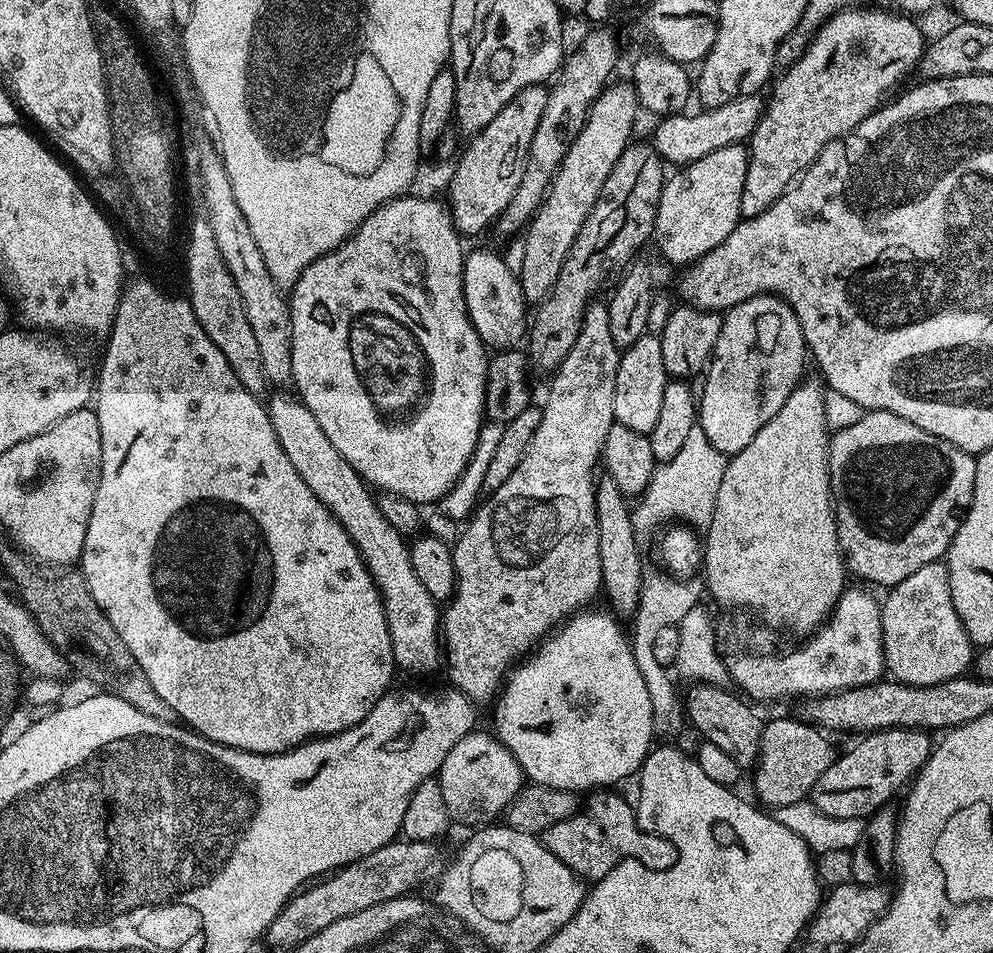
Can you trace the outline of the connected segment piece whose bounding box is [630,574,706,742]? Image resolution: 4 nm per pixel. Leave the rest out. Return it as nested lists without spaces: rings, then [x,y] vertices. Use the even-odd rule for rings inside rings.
[[[671,574],[663,575],[645,575],[644,589],[640,595],[640,607],[636,609],[630,622],[633,624],[632,628],[630,627],[630,639],[634,662],[638,662],[638,670],[642,674],[642,682],[646,682],[646,690],[650,693],[650,706],[654,714],[654,733],[659,739],[660,736],[664,739],[661,741],[676,742],[676,739],[680,736],[680,731],[684,728],[684,724],[686,728],[686,716],[682,711],[682,696],[680,700],[680,692],[676,689],[675,682],[668,677],[669,669],[654,658],[654,637],[666,626],[677,626],[680,624],[682,618],[696,604],[701,603],[706,588],[700,582],[688,584],[692,582],[684,578],[677,578]]]

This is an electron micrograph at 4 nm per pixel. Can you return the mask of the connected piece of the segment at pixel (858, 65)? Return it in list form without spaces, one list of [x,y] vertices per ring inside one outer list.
[[[853,6],[834,13],[832,19],[818,29],[804,53],[775,77],[771,85],[772,101],[769,99],[765,103],[758,126],[752,131],[746,144],[748,169],[746,186],[742,190],[741,217],[757,216],[770,210],[770,206],[774,206],[780,195],[792,187],[800,173],[816,161],[820,151],[831,140],[844,136],[854,126],[861,124],[868,115],[885,103],[884,95],[891,88],[899,89],[899,84],[911,72],[913,75],[917,71],[926,47],[926,39],[920,33],[919,26],[912,21],[915,19],[911,15],[887,11]]]

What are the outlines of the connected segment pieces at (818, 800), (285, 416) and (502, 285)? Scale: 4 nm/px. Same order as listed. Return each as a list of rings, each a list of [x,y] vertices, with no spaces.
[[[888,728],[865,735],[861,739],[862,742],[846,754],[841,753],[825,774],[822,774],[810,793],[812,803],[828,817],[865,819],[871,816],[877,809],[885,807],[890,802],[888,800],[901,787],[902,790],[923,768],[934,747],[934,742],[929,736],[931,735],[925,729],[920,728]]]
[[[276,390],[266,400],[268,417],[274,426],[274,434],[278,434],[278,442],[282,442],[282,450],[286,450],[286,458],[290,458],[294,470],[298,470],[298,478],[310,486],[310,494],[330,510],[346,530],[346,534],[360,551],[364,565],[376,583],[380,597],[384,603],[386,622],[390,630],[390,642],[394,650],[396,667],[402,673],[413,672],[420,676],[423,672],[432,672],[442,664],[442,612],[438,601],[426,594],[426,586],[418,574],[414,574],[414,566],[410,562],[409,541],[390,522],[386,522],[386,514],[378,510],[373,489],[365,484],[363,478],[338,454],[334,442],[326,438],[322,426],[318,426],[318,418],[310,414],[299,395],[288,390]]]
[[[472,252],[464,257],[464,301],[470,322],[481,340],[492,350],[508,350],[525,339],[524,295],[519,275],[506,266],[503,255],[496,252]]]

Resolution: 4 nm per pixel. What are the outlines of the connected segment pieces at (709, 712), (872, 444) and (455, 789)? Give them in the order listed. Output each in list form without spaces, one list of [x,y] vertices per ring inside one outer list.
[[[701,683],[692,689],[692,697],[689,700],[687,697],[686,700],[686,716],[691,727],[693,724],[704,735],[703,739],[707,743],[726,750],[726,754],[730,754],[730,758],[734,758],[734,762],[738,762],[741,769],[751,769],[755,765],[756,757],[760,755],[760,731],[765,725],[765,721],[760,720],[759,714],[752,709],[755,707],[735,691],[717,688],[715,684]]]
[[[865,411],[861,420],[854,422],[854,426],[833,431],[828,441],[828,477],[830,487],[832,487],[832,508],[836,512],[836,533],[840,550],[844,553],[847,571],[851,575],[853,572],[854,575],[869,580],[869,582],[864,581],[869,585],[881,584],[881,589],[887,590],[893,588],[898,582],[910,578],[910,574],[914,574],[914,570],[922,570],[922,566],[937,563],[952,545],[954,534],[958,530],[961,520],[964,519],[964,513],[968,511],[974,494],[975,473],[976,456],[973,453],[938,439],[934,434],[914,426],[914,422],[910,422],[898,414]]]
[[[473,730],[467,732],[462,742],[454,742],[454,750],[446,754],[438,773],[442,786],[442,798],[446,798],[446,810],[451,814],[453,821],[460,824],[476,824],[472,826],[488,826],[505,815],[508,807],[512,805],[514,797],[525,787],[526,777],[520,768],[520,763],[510,754],[510,750],[501,740],[496,739],[491,731],[480,732]]]

